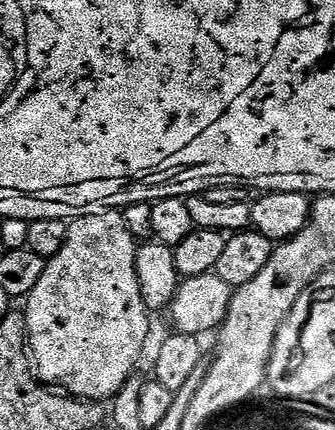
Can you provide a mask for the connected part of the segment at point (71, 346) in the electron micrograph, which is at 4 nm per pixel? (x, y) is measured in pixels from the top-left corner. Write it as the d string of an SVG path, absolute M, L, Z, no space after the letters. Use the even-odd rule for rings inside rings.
M106 210L70 223L63 250L45 261L43 278L35 282L35 290L31 290L23 305L27 352L42 384L85 402L109 402L134 375L133 367L145 348L151 319L143 294L139 294L139 274L135 274L138 247L120 211Z

